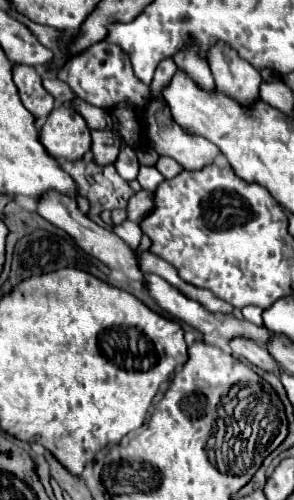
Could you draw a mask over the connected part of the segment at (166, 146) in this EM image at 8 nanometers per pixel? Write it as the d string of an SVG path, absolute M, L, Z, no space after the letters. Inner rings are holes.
M164 59L156 67L154 79L150 83L152 97L144 105L144 111L142 111L142 121L146 125L146 139L148 139L148 145L152 145L152 149L156 149L158 155L168 155L168 157L176 159L184 169L202 169L204 165L210 165L216 155L220 155L220 149L216 149L216 145L212 145L204 137L192 137L186 129L180 129L180 125L176 125L176 121L172 121L168 105L166 105L166 101L162 97L162 91L170 85L170 81L172 81L172 77L174 77L176 71L178 69L176 69L176 65L174 65L172 59Z

